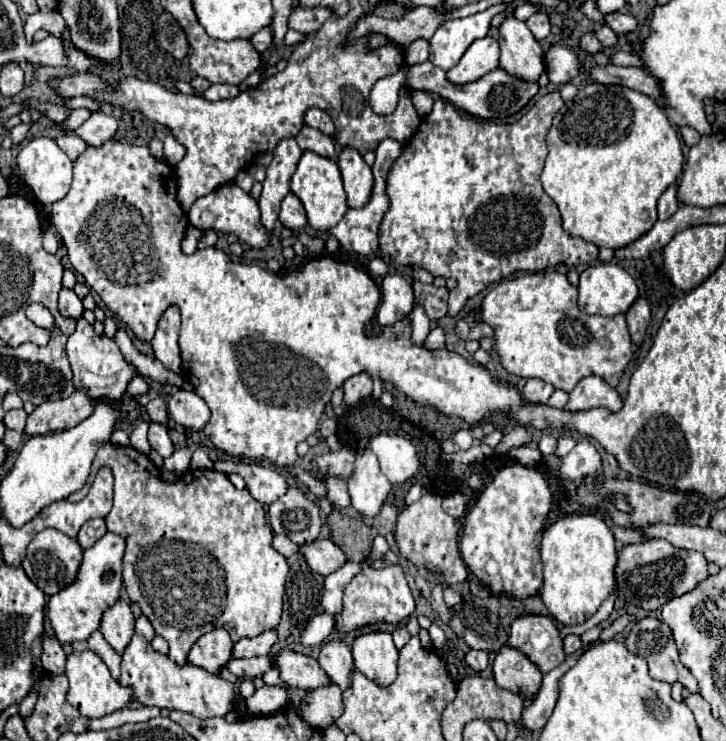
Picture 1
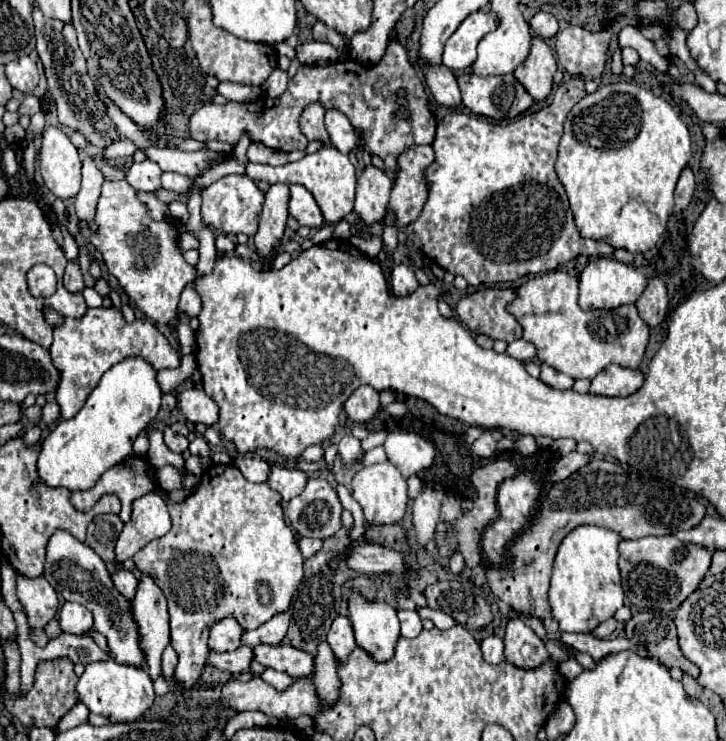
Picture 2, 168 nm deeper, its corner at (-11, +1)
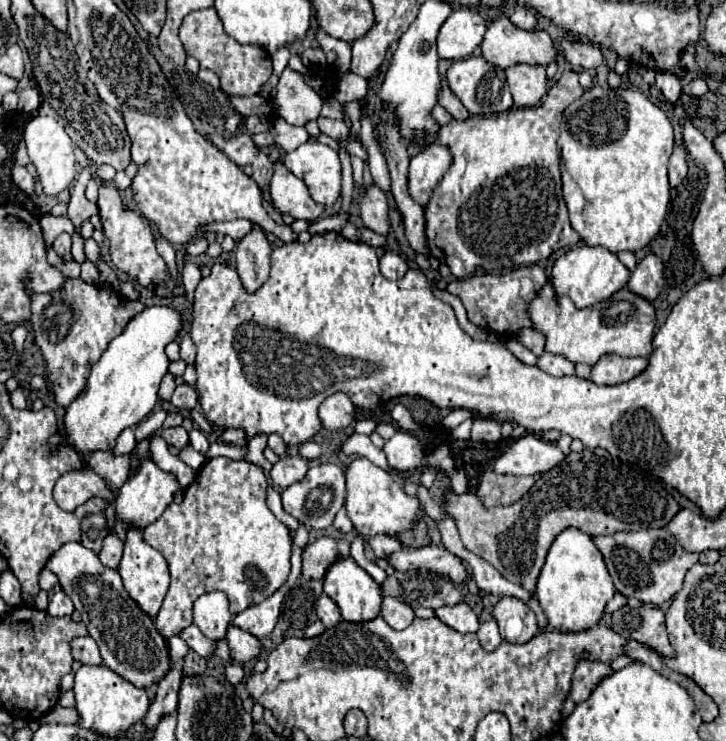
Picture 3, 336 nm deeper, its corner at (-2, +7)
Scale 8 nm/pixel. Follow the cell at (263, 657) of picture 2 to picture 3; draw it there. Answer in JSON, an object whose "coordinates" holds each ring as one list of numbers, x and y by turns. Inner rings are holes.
{"coordinates":[[229,626,225,640,231,648,231,658,241,664,249,662,251,658,255,658,263,652,263,644,255,636,251,636,245,630,239,630,235,626]]}

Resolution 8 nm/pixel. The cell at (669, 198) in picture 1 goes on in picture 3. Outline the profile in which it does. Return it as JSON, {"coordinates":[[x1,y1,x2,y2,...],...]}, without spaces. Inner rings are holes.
{"coordinates":[[675,146,671,158,669,158,669,184,671,188,677,188,683,178,687,176,687,160,685,160,685,148]]}

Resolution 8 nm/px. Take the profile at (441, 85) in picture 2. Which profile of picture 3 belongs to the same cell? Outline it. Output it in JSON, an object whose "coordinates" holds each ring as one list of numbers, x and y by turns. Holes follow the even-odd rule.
{"coordinates":[[441,74,441,88,439,88,439,104,457,120,465,120,469,116,469,112,465,110,465,106,459,102,459,98,451,92,451,88,445,82,445,76]]}

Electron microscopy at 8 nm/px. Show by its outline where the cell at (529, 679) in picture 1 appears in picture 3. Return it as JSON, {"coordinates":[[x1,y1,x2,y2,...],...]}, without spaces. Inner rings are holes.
{"coordinates":[[503,596,493,608,493,616,499,624,499,632,505,642,527,644,539,632,535,614,517,598]]}

